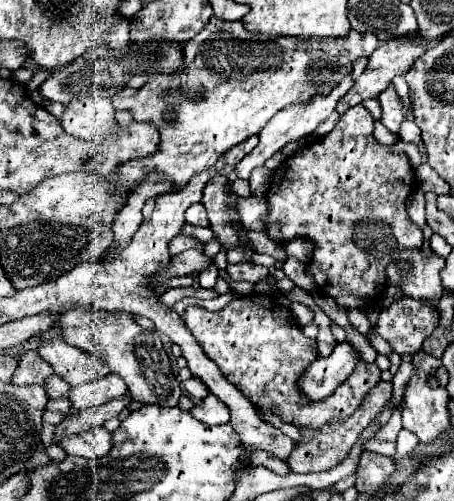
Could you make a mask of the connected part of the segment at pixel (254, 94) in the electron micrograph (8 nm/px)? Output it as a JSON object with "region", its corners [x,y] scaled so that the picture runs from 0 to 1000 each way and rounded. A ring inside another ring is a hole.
{"region":[[[467,32],[458,52],[405,88],[410,136],[396,148],[344,148],[300,192],[273,200],[295,240],[348,251],[357,287],[352,299],[326,315],[269,327],[264,371],[295,379],[313,355],[339,339],[379,351],[388,379],[410,371],[423,347],[471,331],[498,299],[555,267],[573,267],[586,244],[626,212],[731,180],[749,156],[775,144],[775,124],[819,108],[828,92],[833,76],[811,64],[771,60],[758,76],[586,76],[551,68],[533,44],[493,44]],[[370,176],[414,184],[419,192],[454,184],[454,196],[441,204],[401,196],[388,240],[374,244],[361,228],[366,208],[352,200],[352,184]]]}

